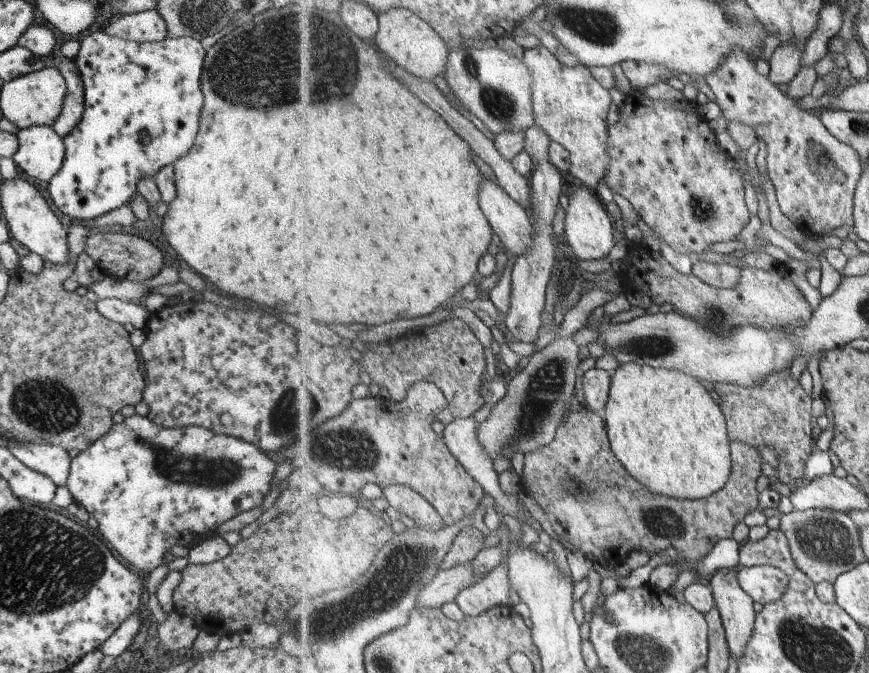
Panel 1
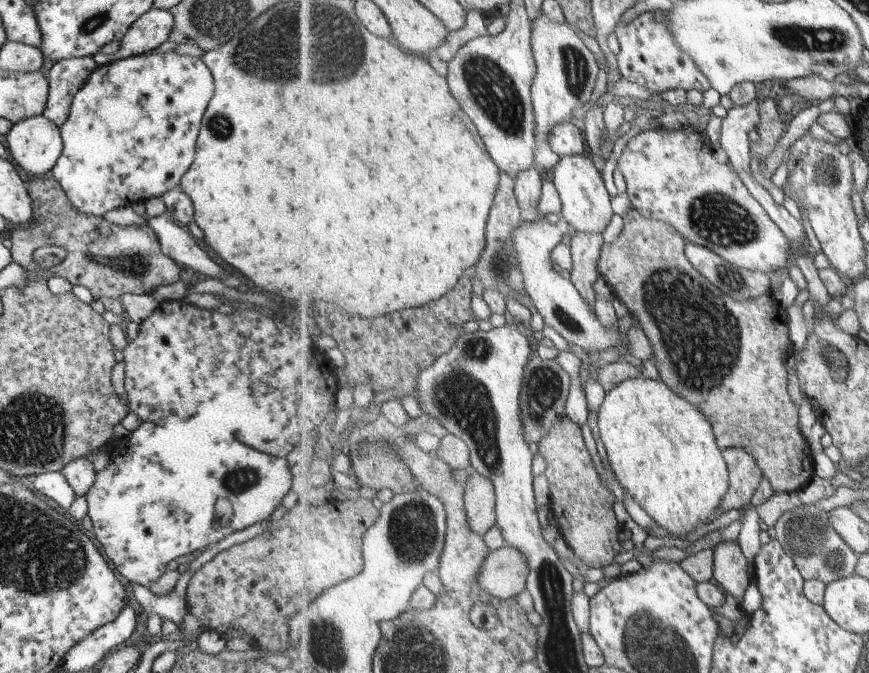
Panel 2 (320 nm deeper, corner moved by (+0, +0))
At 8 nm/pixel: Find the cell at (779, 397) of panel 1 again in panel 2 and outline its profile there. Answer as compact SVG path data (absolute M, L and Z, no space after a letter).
M631 208L623 217L623 228L620 235L612 243L605 243L603 245L598 262L599 274L608 282L613 294L621 302L625 302L631 316L635 316L638 319L640 327L651 340L653 357L650 360L655 364L661 380L676 393L683 390L681 396L704 412L705 416L714 426L720 448L722 450L731 447L747 449L758 460L759 466L762 468L764 476L772 485L774 493L792 493L799 492L803 488L810 488L811 480L815 480L817 477L815 459L811 453L811 446L809 446L805 436L803 436L803 432L801 432L801 428L799 428L797 408L791 402L791 396L789 396L789 390L787 390L787 386L789 386L787 358L795 350L795 345L790 337L788 311L780 307L772 294L763 295L759 299L738 301L732 296L725 294L720 288L715 288L713 283L707 280L707 277L703 276L703 273L700 273L687 258L686 241L684 236L674 226L657 219L648 219L637 209Z

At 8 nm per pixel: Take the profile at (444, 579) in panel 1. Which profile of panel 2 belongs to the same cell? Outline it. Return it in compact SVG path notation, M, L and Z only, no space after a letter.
M505 545L488 554L478 583L501 600L510 599L528 588L530 564L526 554L513 545Z

